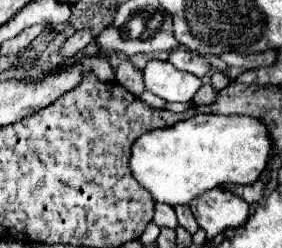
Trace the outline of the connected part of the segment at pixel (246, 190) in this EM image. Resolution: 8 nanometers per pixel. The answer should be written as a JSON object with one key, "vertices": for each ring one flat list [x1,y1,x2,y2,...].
{"vertices":[[262,173,262,177,254,185,226,185,226,189,242,197,246,203,256,203,262,197,264,183,266,183,266,173]]}

